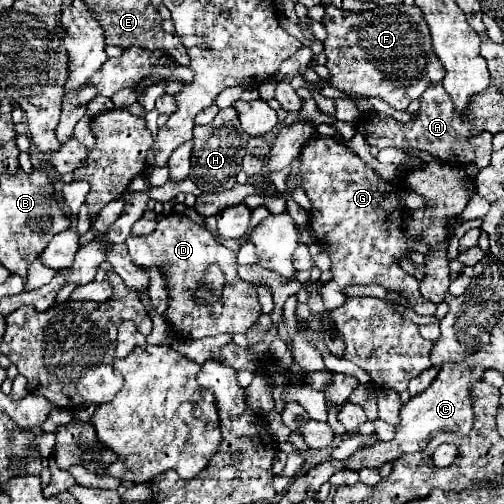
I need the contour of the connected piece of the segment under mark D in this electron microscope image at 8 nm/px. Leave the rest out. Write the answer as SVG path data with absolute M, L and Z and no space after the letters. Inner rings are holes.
M168 215L158 221L154 233L146 237L128 237L126 239L128 253L132 261L142 267L160 267L168 275L168 291L170 301L166 309L166 321L172 325L172 331L180 339L202 339L220 333L244 333L262 313L254 285L242 281L236 273L236 253L216 243L208 229L200 227L186 215ZM216 263L226 275L226 287L222 289L220 301L212 305L200 305L194 299L194 293L202 285L202 275L208 265Z

